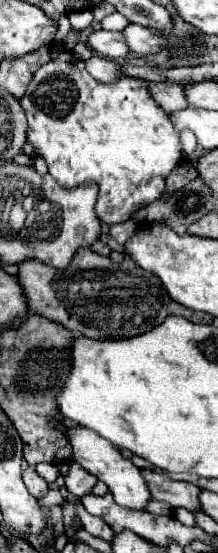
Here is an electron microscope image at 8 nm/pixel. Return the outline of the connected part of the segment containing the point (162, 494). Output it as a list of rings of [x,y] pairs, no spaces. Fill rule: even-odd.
[[[142,470],[142,476],[146,478],[146,484],[152,492],[152,498],[168,502],[172,508],[186,508],[190,512],[200,512],[200,488],[188,482],[176,482],[170,480],[166,474],[160,474],[156,470]]]

